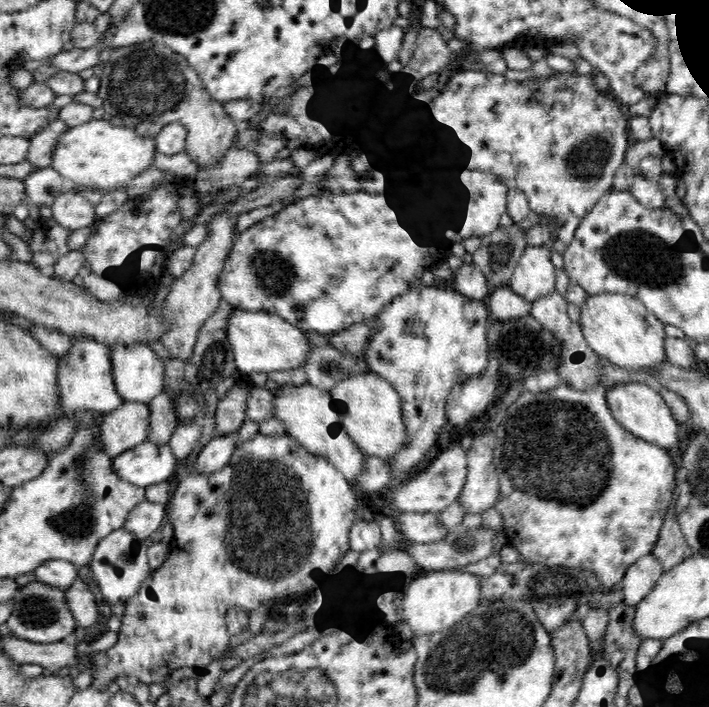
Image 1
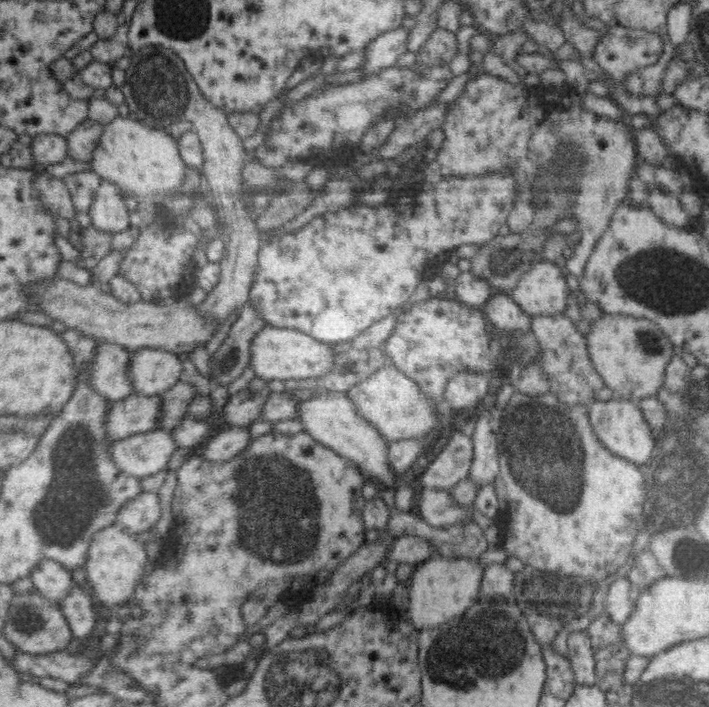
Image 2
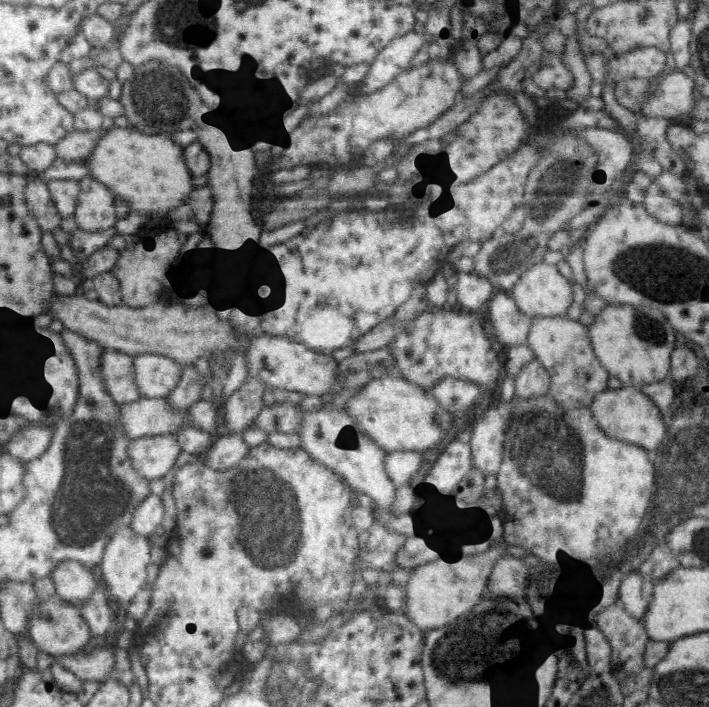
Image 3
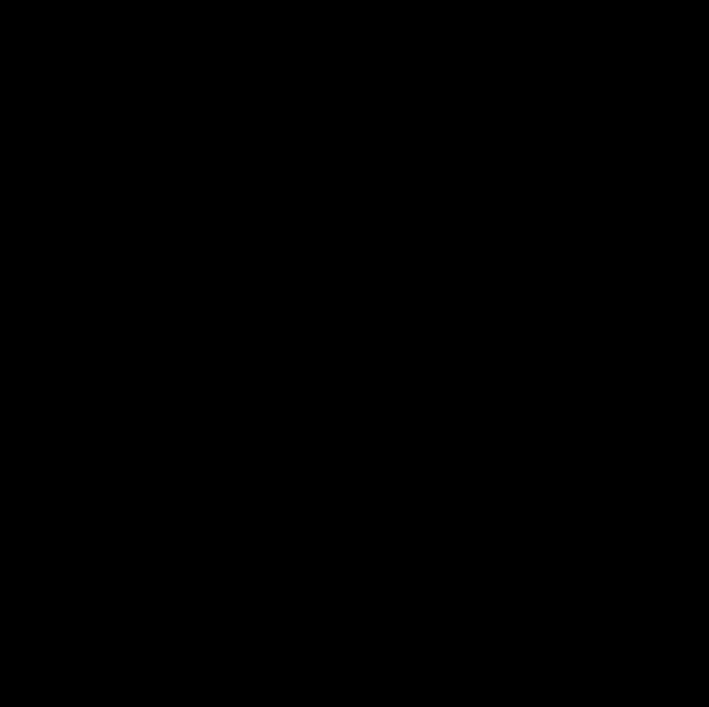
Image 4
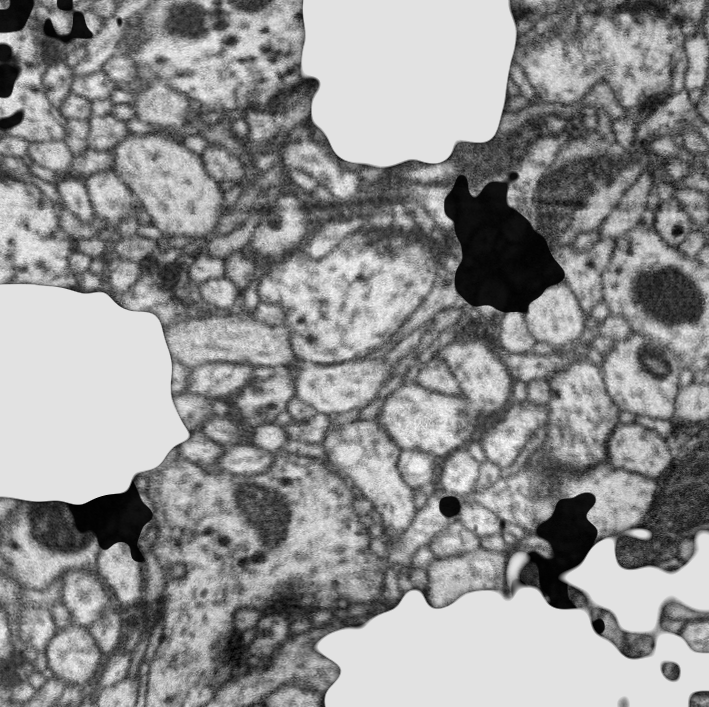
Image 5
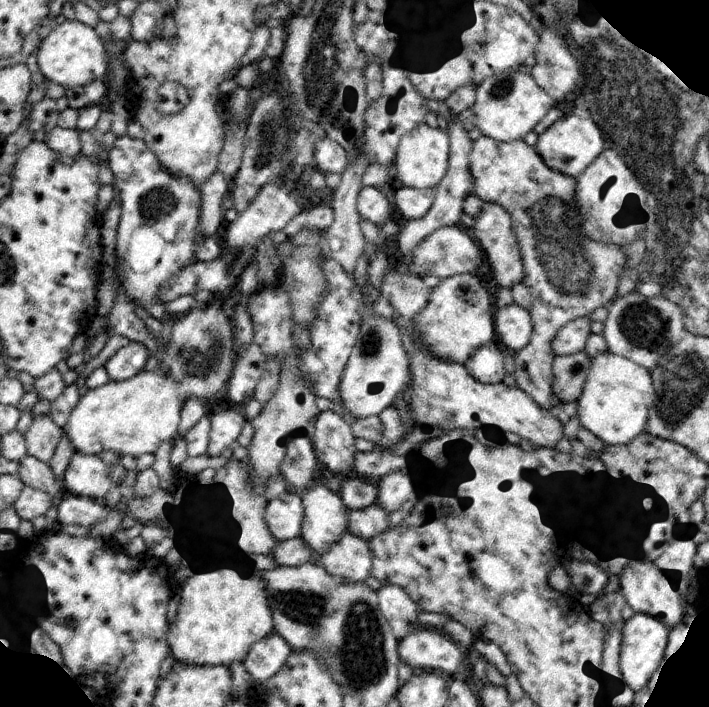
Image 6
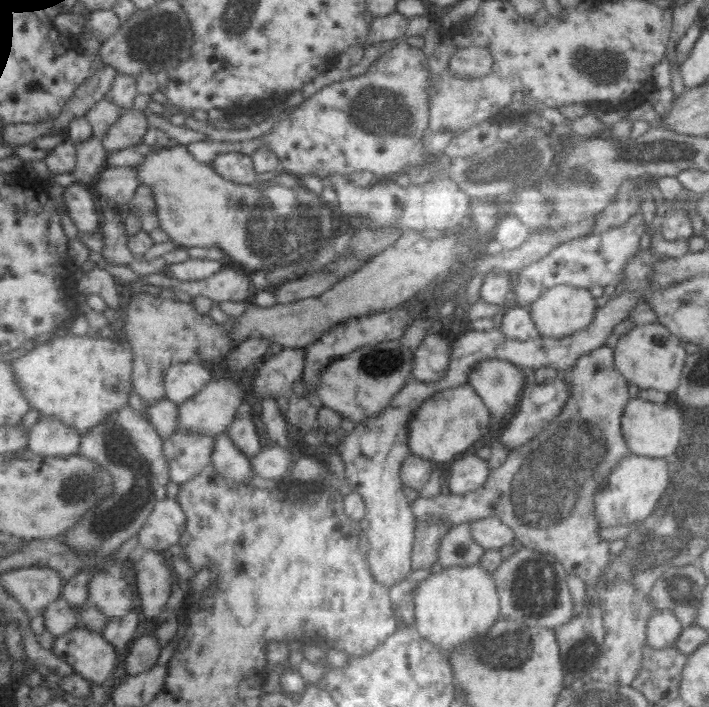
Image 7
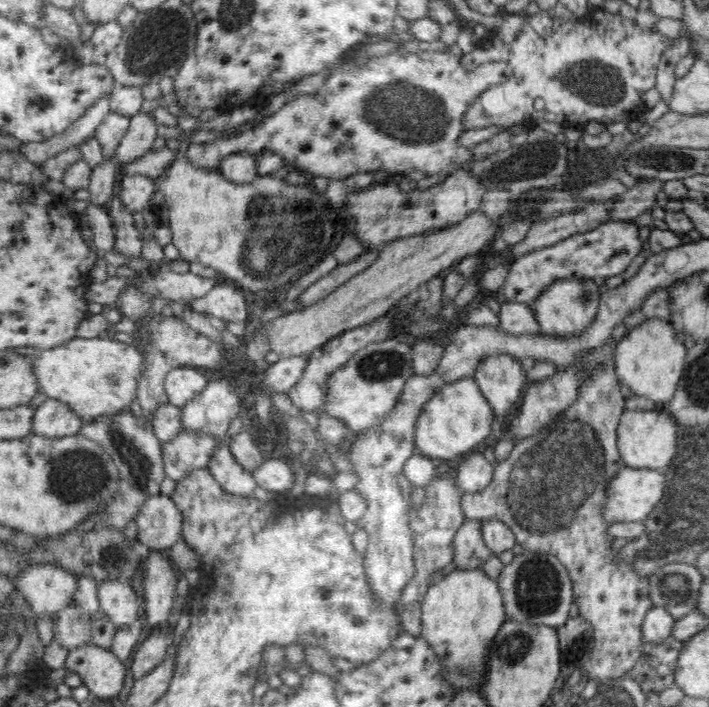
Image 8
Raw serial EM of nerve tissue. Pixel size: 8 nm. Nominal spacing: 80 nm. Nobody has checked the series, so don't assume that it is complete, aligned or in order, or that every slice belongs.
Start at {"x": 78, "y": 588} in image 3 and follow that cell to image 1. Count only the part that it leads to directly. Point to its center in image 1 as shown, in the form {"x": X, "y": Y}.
{"x": 59, "y": 573}

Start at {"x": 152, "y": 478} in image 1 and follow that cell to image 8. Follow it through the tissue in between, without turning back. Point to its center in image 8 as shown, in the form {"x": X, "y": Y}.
{"x": 193, "y": 449}

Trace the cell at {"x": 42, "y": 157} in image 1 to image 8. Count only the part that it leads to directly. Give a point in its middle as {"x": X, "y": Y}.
{"x": 140, "y": 139}

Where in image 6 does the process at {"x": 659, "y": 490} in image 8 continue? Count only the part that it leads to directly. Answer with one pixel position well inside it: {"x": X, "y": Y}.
{"x": 612, "y": 198}

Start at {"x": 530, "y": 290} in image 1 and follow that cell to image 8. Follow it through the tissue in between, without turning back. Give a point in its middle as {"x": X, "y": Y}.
{"x": 568, "y": 308}

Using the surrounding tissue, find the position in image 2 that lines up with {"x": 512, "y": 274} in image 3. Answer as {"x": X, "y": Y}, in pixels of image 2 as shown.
{"x": 516, "y": 278}

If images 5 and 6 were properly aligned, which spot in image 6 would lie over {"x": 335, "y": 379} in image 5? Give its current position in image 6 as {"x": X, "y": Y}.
{"x": 354, "y": 383}

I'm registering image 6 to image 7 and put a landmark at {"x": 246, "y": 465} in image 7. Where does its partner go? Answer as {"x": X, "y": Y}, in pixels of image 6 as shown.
{"x": 392, "y": 504}

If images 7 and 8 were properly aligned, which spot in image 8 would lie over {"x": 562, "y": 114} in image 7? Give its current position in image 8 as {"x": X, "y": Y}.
{"x": 567, "y": 124}

